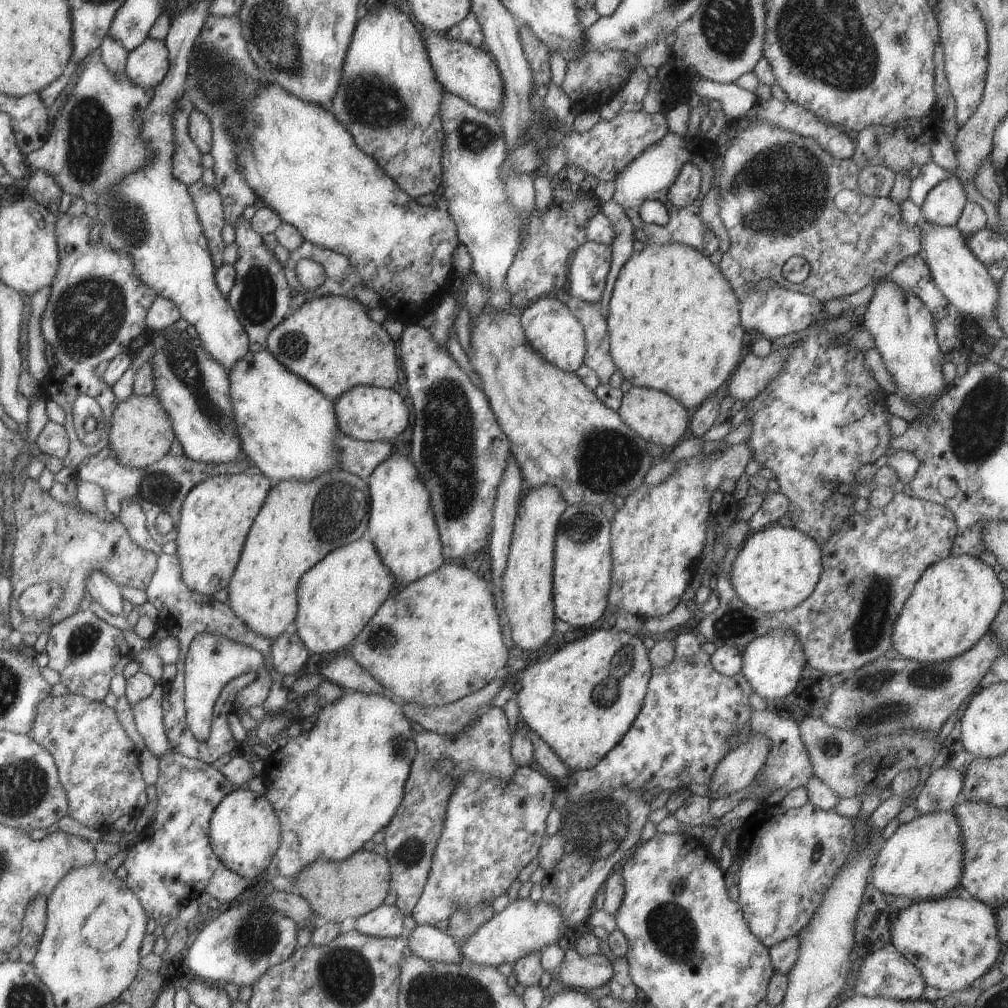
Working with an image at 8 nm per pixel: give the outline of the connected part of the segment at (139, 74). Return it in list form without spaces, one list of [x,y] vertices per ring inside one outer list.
[[[148,37],[129,52],[125,74],[135,85],[154,89],[168,74],[169,66],[169,50],[164,41]]]

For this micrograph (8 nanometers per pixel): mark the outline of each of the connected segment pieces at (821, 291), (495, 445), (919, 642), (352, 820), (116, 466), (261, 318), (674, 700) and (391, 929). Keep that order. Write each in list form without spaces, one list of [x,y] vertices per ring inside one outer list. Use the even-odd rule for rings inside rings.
[[[743,118],[731,121],[731,126],[734,126],[735,136],[731,140],[729,149],[723,155],[723,165],[720,170],[719,179],[721,184],[721,200],[719,206],[719,215],[723,220],[723,225],[727,228],[728,234],[731,238],[730,248],[722,255],[719,262],[719,269],[721,273],[730,281],[735,295],[739,301],[743,301],[747,296],[753,293],[755,285],[763,278],[770,278],[781,287],[787,288],[791,291],[804,293],[805,295],[813,296],[820,302],[823,302],[823,308],[826,302],[838,296],[848,296],[862,290],[865,286],[872,283],[878,283],[883,277],[886,277],[889,272],[894,270],[894,267],[902,262],[906,257],[914,256],[915,254],[922,254],[921,248],[921,230],[919,224],[913,227],[908,227],[902,221],[902,208],[897,202],[894,202],[890,197],[873,198],[865,195],[859,189],[859,174],[862,168],[857,165],[857,162],[850,159],[837,159],[829,152],[826,152],[814,139],[808,137],[801,137],[796,133],[778,128],[768,123],[758,123],[757,121],[744,121]],[[842,190],[850,190],[860,195],[860,206],[856,208],[856,212],[848,213],[844,210],[834,208],[834,200],[836,194]],[[792,256],[802,256],[806,262],[810,264],[811,271],[808,277],[802,283],[791,283],[782,275],[782,266],[785,262],[792,258]]]
[[[419,323],[407,326],[401,334],[400,354],[404,373],[406,375],[407,388],[409,390],[410,398],[412,398],[412,406],[414,406],[414,432],[412,435],[410,456],[415,462],[420,476],[426,483],[427,489],[430,491],[431,505],[435,512],[437,527],[439,528],[440,538],[443,542],[444,556],[450,559],[464,558],[466,554],[470,554],[471,552],[485,552],[486,546],[489,544],[489,536],[493,531],[493,512],[495,511],[498,487],[503,479],[503,474],[505,473],[506,466],[509,463],[509,456],[511,454],[509,438],[500,428],[498,419],[496,418],[496,415],[488,402],[488,397],[484,394],[483,389],[479,388],[478,385],[474,385],[474,382],[472,382],[468,375],[468,371],[462,370],[454,357],[451,357],[451,354],[446,349],[443,349],[438,343],[435,343],[429,328],[420,326]]]
[[[951,554],[948,558],[930,565],[918,579],[895,622],[892,646],[899,653],[898,656],[916,662],[941,663],[956,658],[988,634],[992,621],[1001,611],[1003,594],[1004,586],[1000,583],[998,575],[982,559],[967,554]]]
[[[346,690],[339,699],[324,705],[323,709],[318,710],[313,721],[314,727],[310,731],[302,731],[297,737],[288,737],[280,746],[275,746],[271,755],[264,760],[264,771],[261,777],[267,789],[264,795],[272,803],[281,824],[280,844],[266,869],[270,876],[294,877],[311,862],[318,859],[341,861],[352,856],[376,832],[390,824],[391,818],[396,814],[396,809],[404,798],[405,782],[408,780],[417,746],[413,737],[416,732],[411,727],[412,722],[403,713],[403,706],[380,693],[368,694],[364,691]]]
[[[106,447],[98,454],[80,461],[75,474],[83,481],[95,482],[102,487],[107,500],[108,510],[116,519],[120,518],[122,502],[126,500],[136,501],[146,513],[147,526],[151,537],[160,546],[163,546],[167,542],[177,540],[181,506],[184,498],[194,486],[216,475],[239,475],[249,471],[254,471],[254,466],[248,457],[233,463],[206,464],[192,460],[186,454],[172,456],[169,453],[166,453],[158,462],[150,466],[141,469],[130,468],[118,462],[114,451]],[[162,512],[168,512],[170,516],[173,516],[174,522],[176,522],[176,528],[170,534],[166,534],[166,536],[158,534],[158,530],[156,530],[155,520],[158,514],[162,514]]]
[[[242,216],[233,224],[233,227],[235,230],[235,243],[239,246],[237,250],[238,260],[233,264],[237,275],[234,286],[226,297],[237,314],[240,324],[245,328],[245,332],[248,333],[249,350],[252,352],[263,351],[268,348],[267,338],[270,331],[282,322],[286,312],[290,310],[290,292],[292,288],[288,284],[284,266],[276,258],[273,250],[268,248],[268,245],[264,242],[263,235],[258,234],[254,230],[251,221],[244,219]]]
[[[678,634],[673,643],[674,660],[668,666],[653,667],[645,701],[630,730],[593,769],[577,770],[568,777],[566,793],[569,797],[578,799],[601,788],[626,787],[633,791],[646,791],[658,786],[672,792],[690,784],[707,786],[717,764],[732,750],[727,740],[750,725],[752,708],[748,696],[752,688],[745,674],[740,672],[731,677],[720,674],[713,667],[711,656],[702,650],[696,634]]]
[[[382,903],[355,921],[355,928],[368,936],[398,938],[404,934],[404,914],[396,905]]]

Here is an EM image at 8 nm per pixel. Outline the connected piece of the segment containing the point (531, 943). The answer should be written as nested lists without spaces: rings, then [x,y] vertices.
[[[518,898],[500,913],[495,913],[488,922],[485,922],[477,931],[472,933],[463,943],[460,944],[462,954],[465,956],[465,962],[470,960],[472,963],[490,965],[498,968],[502,963],[514,964],[523,956],[538,953],[544,947],[558,943],[568,931],[569,928],[565,925],[562,911],[558,906],[542,900],[534,902],[530,898]]]

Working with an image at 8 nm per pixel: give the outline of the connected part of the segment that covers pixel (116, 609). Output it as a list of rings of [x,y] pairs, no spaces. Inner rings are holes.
[[[94,571],[85,580],[88,598],[98,602],[110,614],[126,615],[123,609],[124,597],[121,585],[101,572]]]

